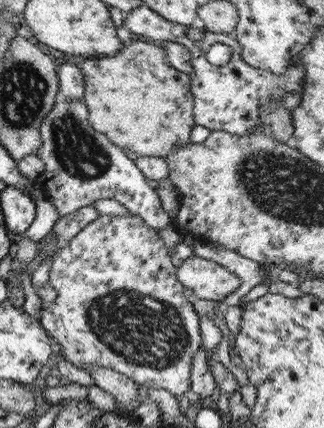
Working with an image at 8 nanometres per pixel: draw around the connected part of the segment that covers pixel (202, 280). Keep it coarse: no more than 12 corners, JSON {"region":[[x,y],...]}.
{"region":[[192,256],[175,266],[182,287],[198,300],[222,302],[240,279]]}

